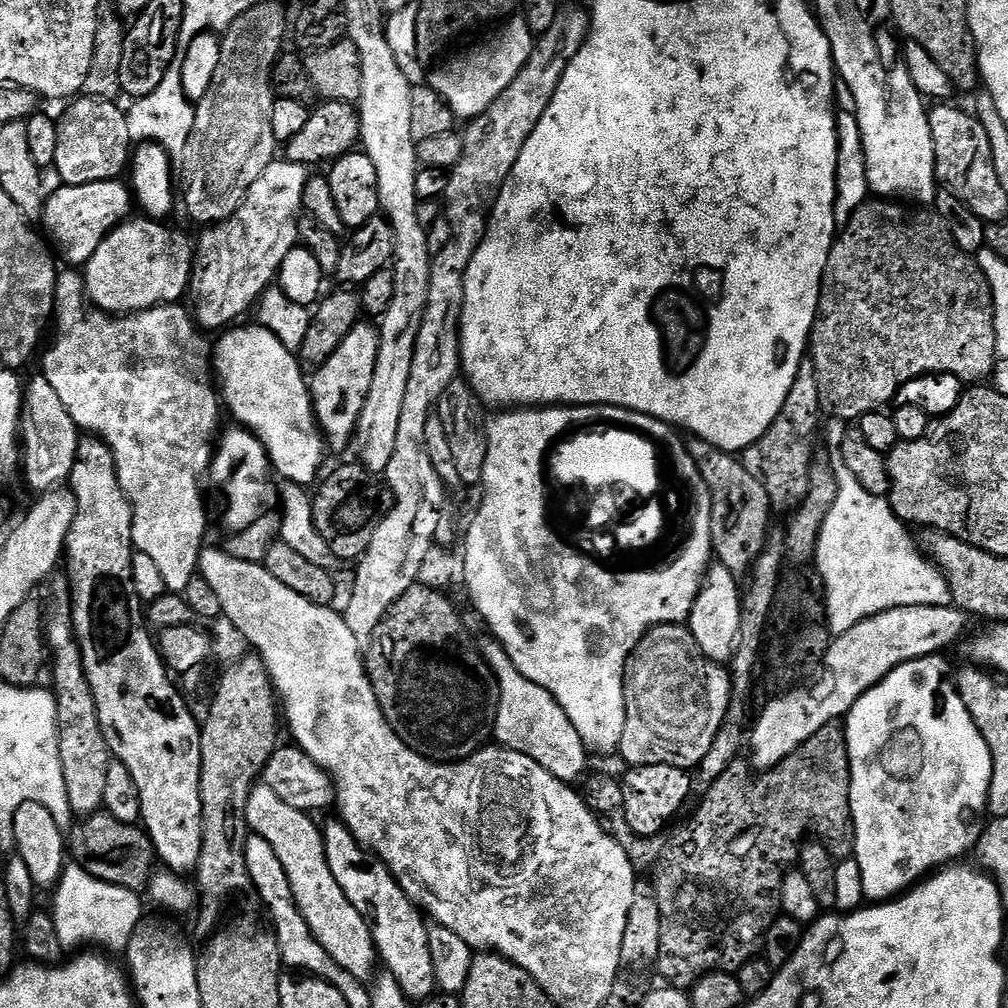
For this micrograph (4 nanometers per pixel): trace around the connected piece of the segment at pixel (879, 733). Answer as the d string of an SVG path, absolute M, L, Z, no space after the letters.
M943 655L923 656L921 660L911 660L898 666L882 682L878 682L854 706L846 717L846 731L848 734L848 757L850 758L850 810L852 811L852 829L856 835L856 851L854 858L862 870L862 890L864 899L868 902L883 902L891 900L913 887L921 878L951 865L971 853L981 834L984 832L986 813L988 812L988 791L992 777L992 755L990 746L986 746L986 738L978 730L974 718L970 718L970 710L956 693L953 677L948 676L948 664Z

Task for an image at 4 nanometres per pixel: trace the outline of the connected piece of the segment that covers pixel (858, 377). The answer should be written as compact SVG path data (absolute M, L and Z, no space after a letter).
M869 198L852 217L839 229L838 235L832 241L832 249L820 279L820 301L816 311L816 321L812 323L810 337L810 359L816 367L818 378L818 398L820 407L825 413L837 416L840 420L859 421L861 416L887 409L895 401L898 390L919 376L934 374L954 374L965 385L972 386L984 382L992 375L992 368L998 359L996 354L996 331L994 330L994 306L992 291L984 271L969 253L963 252L954 242L954 234L950 234L950 226L942 222L942 218L934 210L925 210L920 206L905 206L888 198Z

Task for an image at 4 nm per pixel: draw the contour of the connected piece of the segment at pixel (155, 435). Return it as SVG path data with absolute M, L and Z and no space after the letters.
M76 270L68 271L72 272L61 271L56 278L56 303L54 305L56 337L53 338L52 345L49 346L48 353L44 356L42 374L50 382L50 386L54 386L59 400L62 401L62 406L66 406L66 414L70 414L70 418L74 418L77 429L104 441L114 454L120 485L126 498L132 504L132 542L135 551L146 554L158 566L164 587L169 593L183 594L186 586L190 586L192 577L197 575L199 556L206 544L204 535L208 532L208 512L204 509L204 496L200 493L200 480L202 484L202 477L211 465L214 455L213 440L217 435L216 426L220 412L222 416L222 404L218 399L217 389L214 387L213 377L210 375L210 365L214 360L213 349L200 337L201 329L194 323L187 307L181 306L179 303L159 304L158 307L145 312L133 312L117 318L115 315L99 311L93 307L84 290L83 275Z

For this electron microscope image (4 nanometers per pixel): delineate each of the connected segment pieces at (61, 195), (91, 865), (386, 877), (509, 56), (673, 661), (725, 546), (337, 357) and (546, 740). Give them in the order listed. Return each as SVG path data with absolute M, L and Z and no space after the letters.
M119 179L92 181L86 185L68 185L60 186L57 192L49 191L44 201L44 215L42 217L43 231L52 235L51 243L60 247L60 252L69 260L69 265L84 266L98 250L98 246L106 239L108 233L116 227L117 224L125 223L129 219L128 211L134 208L134 197L127 183L122 184Z
M103 810L95 812L93 816L83 817L67 833L66 848L74 863L94 878L133 890L147 889L148 881L154 875L152 863L155 865L158 860L152 840L143 827L118 822L118 818L109 816Z
M325 823L322 828L326 862L330 862L330 874L334 874L334 882L342 886L342 894L350 898L350 906L354 906L354 910L358 910L358 914L362 914L362 918L367 922L372 941L376 944L379 963L396 979L398 986L402 986L409 1001L424 1000L437 991L434 962L430 958L429 925L424 924L425 917L419 907L413 904L411 898L402 890L402 886L398 886L398 882L392 877L392 871L382 861L376 859L368 849L361 848L354 834L350 834L350 830L344 823L335 823L328 825Z
M513 15L500 27L504 26L505 28L498 29L485 44L476 44L469 52L464 52L453 60L445 59L436 66L441 68L432 72L430 86L448 103L450 110L461 121L471 122L481 116L500 97L502 90L506 90L506 86L510 86L510 82L518 78L522 66L526 66L530 58L534 47L534 33L528 29L523 15Z
M659 624L642 637L624 667L624 697L626 727L622 730L618 756L625 760L625 765L634 768L665 764L695 769L706 758L710 746L714 746L714 738L724 727L728 709L734 703L729 669L706 659L684 624Z
M695 438L689 439L688 452L692 455L692 460L696 463L696 468L700 471L700 476L704 479L704 484L708 487L708 496L712 499L712 517L708 520L708 536L711 551L716 551L715 559L722 566L726 566L726 570L730 570L732 575L740 578L742 574L751 573L753 565L759 559L768 543L770 524L768 524L768 512L770 513L770 505L768 495L764 493L762 485L754 478L750 478L750 474L744 469L743 459L737 458L733 453L723 452L720 448L708 444L704 440Z
M372 322L358 323L352 327L350 334L346 334L342 346L338 346L338 350L334 350L334 354L330 354L330 358L326 358L326 362L311 373L312 413L316 415L322 439L331 451L333 448L336 452L344 452L348 443L353 443L360 415L370 394L370 382L374 382L379 345L379 327Z
M489 642L488 645L483 645L482 655L500 688L495 743L510 749L511 752L534 758L538 766L542 766L559 780L576 782L572 780L578 779L580 775L583 777L589 753L582 738L578 738L578 730L574 730L570 718L566 718L566 710L562 710L559 702L545 688L530 682L517 670L502 645Z

